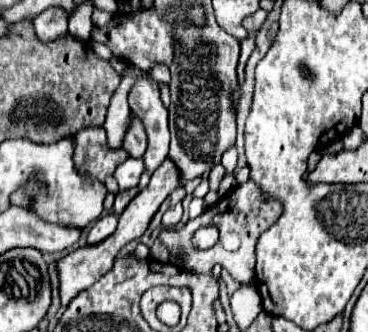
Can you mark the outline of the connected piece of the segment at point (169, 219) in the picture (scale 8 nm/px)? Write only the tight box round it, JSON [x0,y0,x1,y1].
[162,205,182,229]

